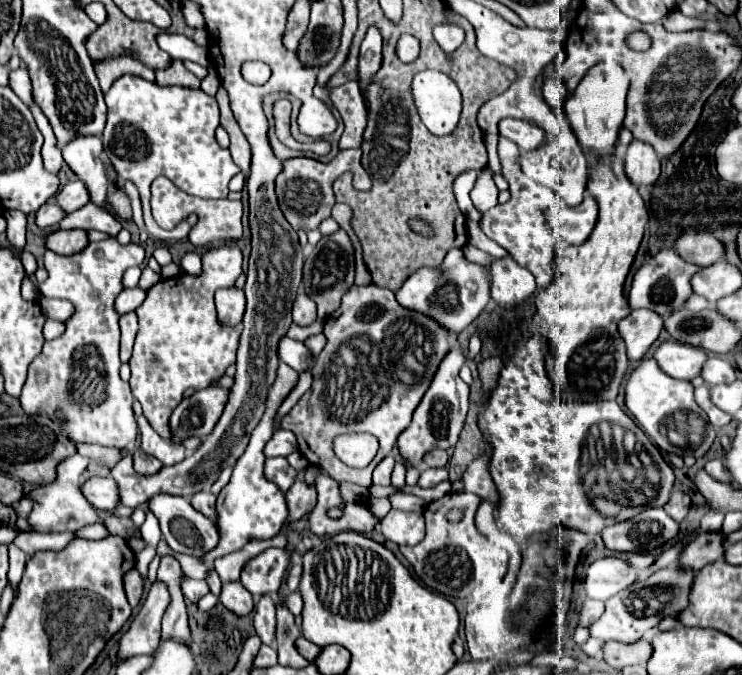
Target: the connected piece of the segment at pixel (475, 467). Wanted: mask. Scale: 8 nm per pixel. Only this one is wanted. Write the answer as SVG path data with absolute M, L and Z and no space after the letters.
M485 455L475 459L465 475L463 475L463 481L465 481L465 489L479 495L479 497L485 497L489 501L493 501L493 505L497 503L497 489L495 489L495 483L487 471L487 459Z

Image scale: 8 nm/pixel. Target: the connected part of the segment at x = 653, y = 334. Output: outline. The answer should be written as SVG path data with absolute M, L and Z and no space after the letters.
M633 309L619 321L619 333L627 345L627 357L639 361L663 329L663 317L651 309Z

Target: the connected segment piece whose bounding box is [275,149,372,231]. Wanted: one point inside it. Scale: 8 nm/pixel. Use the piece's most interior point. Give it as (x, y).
(305, 188)

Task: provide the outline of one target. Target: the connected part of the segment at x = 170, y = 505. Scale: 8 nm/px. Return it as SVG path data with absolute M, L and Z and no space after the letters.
M159 493L159 495L151 497L147 501L147 505L149 505L149 511L159 519L163 537L165 537L165 541L169 543L169 547L173 551L187 553L191 557L201 557L203 553L207 553L209 549L213 549L217 545L219 533L217 533L213 521L209 521L203 513L199 513L195 507L191 507L185 497L177 497L177 495L169 495L169 493Z

